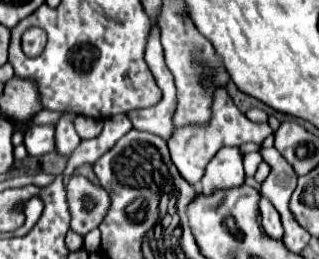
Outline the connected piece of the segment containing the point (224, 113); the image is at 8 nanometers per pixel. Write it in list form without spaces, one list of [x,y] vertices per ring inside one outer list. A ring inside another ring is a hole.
[[[216,89],[214,91],[214,107],[212,107],[212,119],[206,127],[180,127],[178,131],[174,131],[174,135],[168,139],[168,149],[170,149],[170,157],[172,163],[176,165],[176,169],[180,171],[180,175],[194,187],[200,185],[200,179],[204,175],[206,163],[210,163],[210,159],[228,145],[244,145],[248,141],[252,143],[262,143],[268,135],[272,135],[272,129],[268,123],[252,123],[250,119],[246,119],[236,105],[232,103],[232,99],[228,97],[226,89]]]

